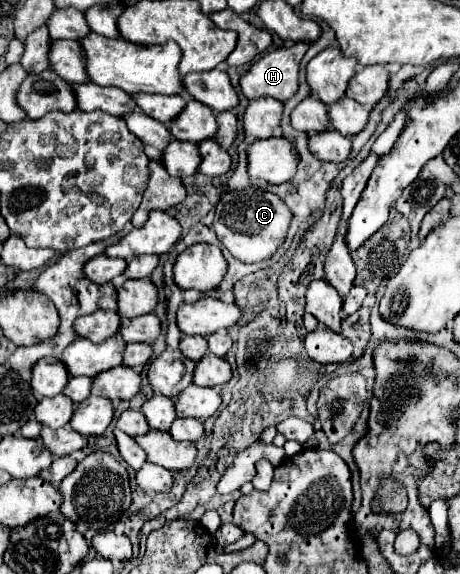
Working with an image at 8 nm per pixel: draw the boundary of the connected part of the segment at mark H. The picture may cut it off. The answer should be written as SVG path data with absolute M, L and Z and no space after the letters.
M295 43L291 47L275 49L249 65L249 71L241 75L239 87L247 99L273 97L281 103L287 101L299 85L299 61L307 53L307 43Z

